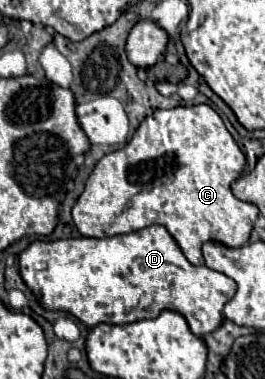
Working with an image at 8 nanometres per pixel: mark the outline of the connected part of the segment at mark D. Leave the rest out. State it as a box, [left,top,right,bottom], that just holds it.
[19,224,237,336]

